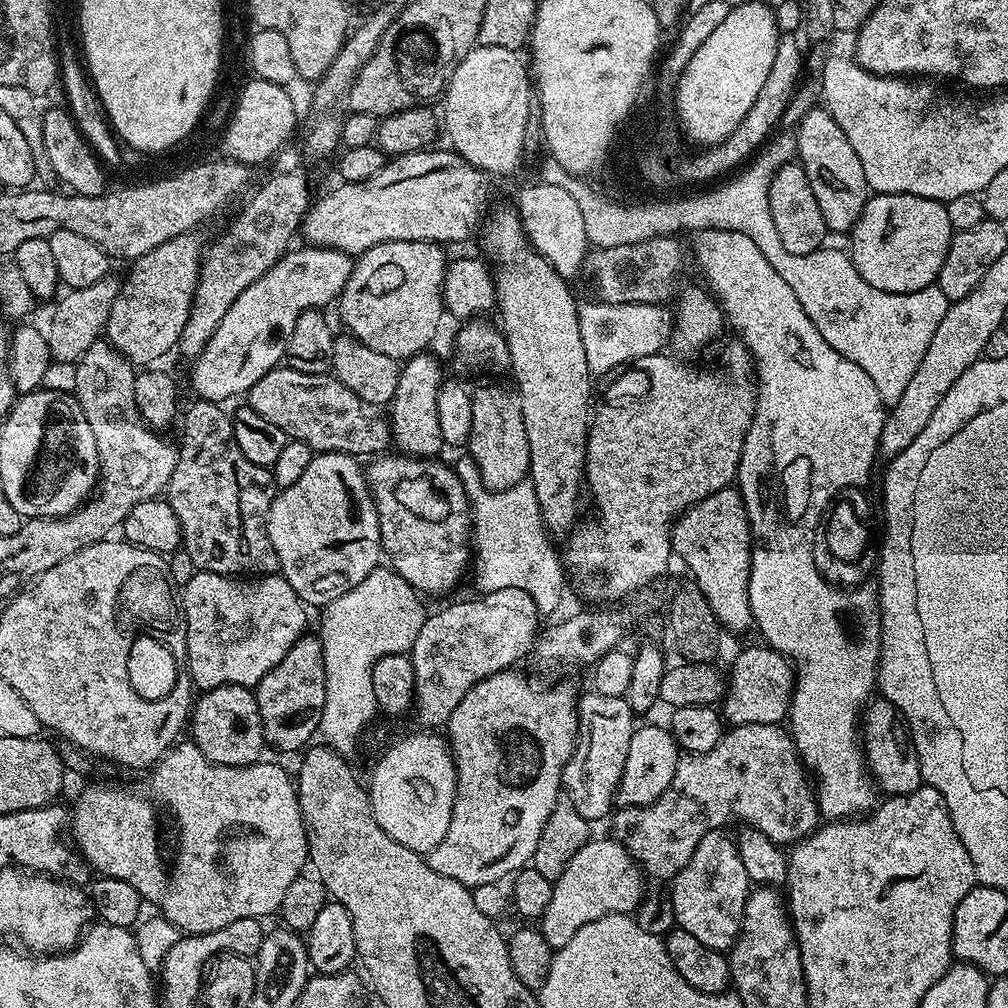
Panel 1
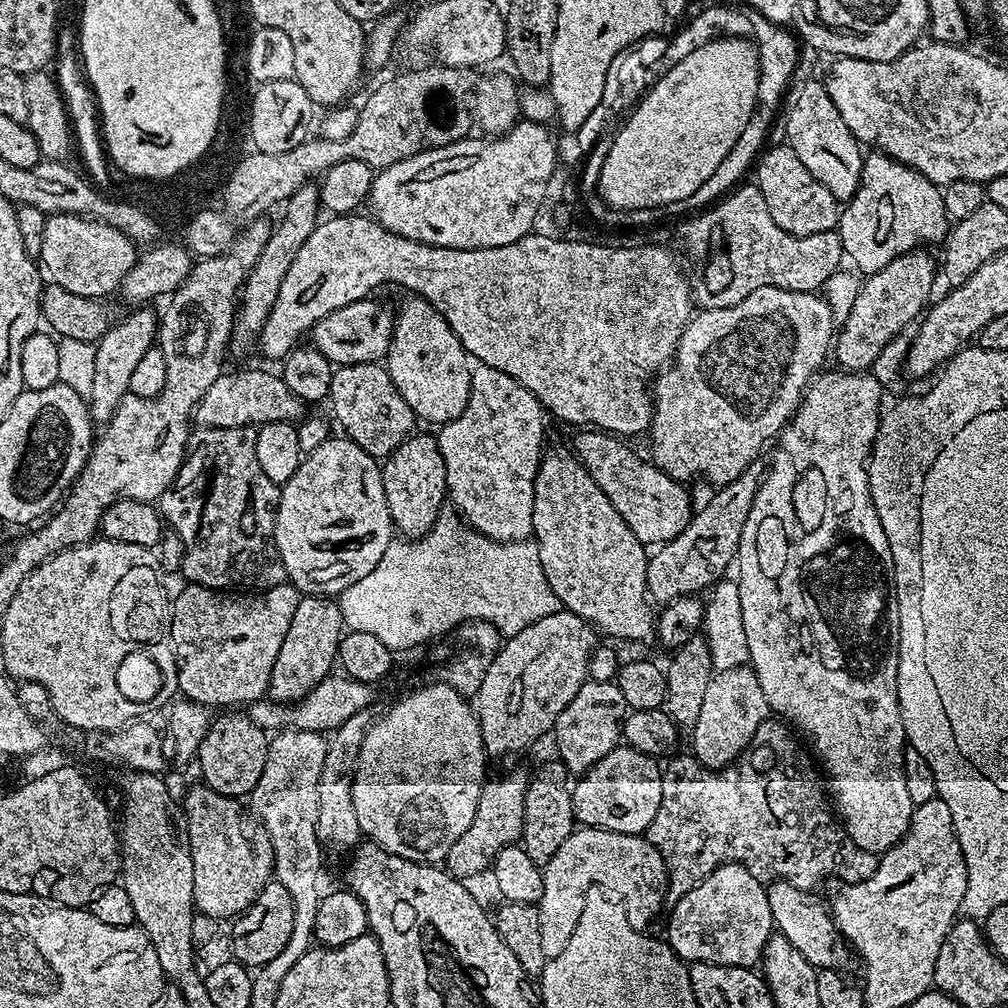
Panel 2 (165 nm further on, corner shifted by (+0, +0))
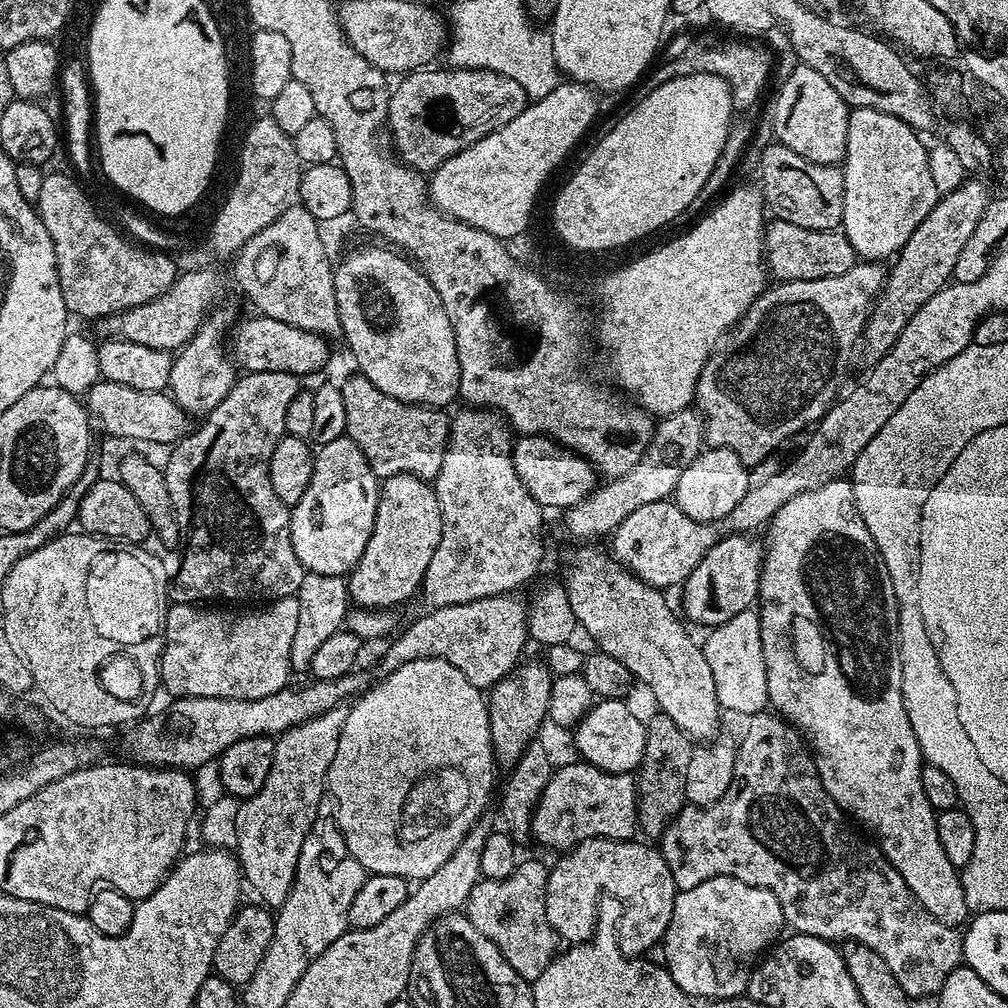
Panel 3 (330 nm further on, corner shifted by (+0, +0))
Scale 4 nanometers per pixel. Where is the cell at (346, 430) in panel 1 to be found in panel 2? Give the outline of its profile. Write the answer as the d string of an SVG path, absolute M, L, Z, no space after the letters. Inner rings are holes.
M225 371L213 384L208 386L206 394L196 403L194 420L200 428L246 428L286 420L299 421L306 412L304 401L298 399L286 386L283 375L272 372L231 372Z

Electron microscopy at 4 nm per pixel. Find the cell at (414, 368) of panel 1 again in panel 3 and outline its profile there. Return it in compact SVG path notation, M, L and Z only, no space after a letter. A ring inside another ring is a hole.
M414 474L387 477L379 485L378 491L380 497L376 503L374 530L370 534L370 542L366 542L366 550L362 550L362 558L358 558L347 577L348 594L353 605L392 610L395 604L421 591L430 558L434 558L434 550L438 550L438 542L442 538L442 510L438 506L435 487Z

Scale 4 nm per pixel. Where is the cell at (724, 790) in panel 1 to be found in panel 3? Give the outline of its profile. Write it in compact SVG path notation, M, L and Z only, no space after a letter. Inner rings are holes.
M771 711L768 712L758 713L749 722L744 737L738 740L734 778L730 782L726 794L722 794L722 798L718 802L708 805L707 808L695 806L681 808L680 813L664 827L664 835L659 837L658 847L664 855L666 866L670 866L670 874L674 878L677 889L682 892L694 890L694 886L702 886L702 882L706 882L710 878L729 876L730 878L738 878L738 882L746 882L750 886L770 890L770 894L774 894L774 898L778 898L778 902L782 906L784 923L793 933L801 936L817 936L833 942L864 944L870 950L874 950L878 954L878 958L882 958L882 962L886 962L886 966L890 966L890 974L894 974L894 978L898 978L902 990L909 998L916 998L916 996L935 997L946 982L948 975L954 969L961 967L964 959L964 941L961 933L957 929L947 928L942 922L938 922L934 917L927 914L919 914L920 916L914 917L913 920L908 920L910 893L902 874L898 874L898 870L894 870L892 863L882 855L875 843L869 842L867 844L862 837L856 836L855 830L857 831L857 829L850 823L849 817L836 805L834 798L830 798L830 794L826 794L826 786L822 786L822 778L816 769L813 753L803 735L787 720Z

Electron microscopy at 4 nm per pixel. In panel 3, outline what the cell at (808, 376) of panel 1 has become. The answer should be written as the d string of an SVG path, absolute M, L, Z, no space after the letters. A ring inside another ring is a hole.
M848 478L831 480L822 486L811 488L809 492L803 492L790 498L777 512L773 513L771 520L768 521L766 525L768 544L766 540L764 562L760 565L760 593L758 595L760 641L762 642L762 654L766 668L766 682L768 683L766 697L768 696L769 702L773 704L771 707L789 724L799 729L805 741L810 745L815 756L816 769L822 778L822 786L826 786L826 794L830 794L830 798L834 798L836 805L857 825L865 824L876 835L874 837L875 843L882 855L892 863L894 870L898 870L898 874L902 874L915 903L917 900L924 907L921 909L927 915L934 917L938 922L942 922L947 928L959 929L970 916L970 909L964 893L964 881L961 873L952 867L950 858L938 838L938 826L936 825L938 813L935 808L930 806L930 802L926 802L926 793L922 791L922 774L920 773L922 757L918 738L914 738L910 718L904 709L904 699L899 687L896 687L898 671L901 668L897 598L894 594L889 571L886 569L885 560L882 558L877 544L866 546L866 542L852 538L852 536L856 536L856 532L860 532L860 536L864 536L864 527L866 527L866 522L862 522L862 518L858 514L858 506L854 502L852 481ZM824 648L828 648L828 652L832 652L832 660L836 660L836 668L824 668Z

